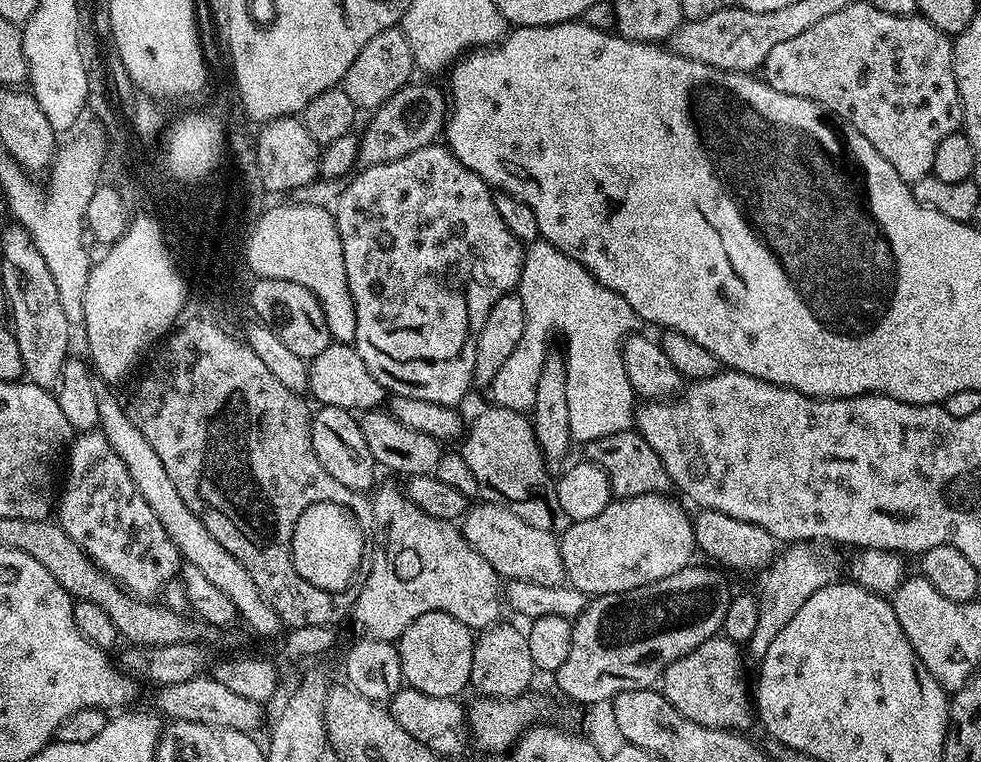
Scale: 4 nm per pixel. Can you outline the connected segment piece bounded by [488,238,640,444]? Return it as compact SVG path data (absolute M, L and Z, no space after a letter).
M543 238L525 247L522 274L519 276L516 291L522 298L525 329L522 330L521 341L494 376L492 385L489 385L488 392L493 398L491 401L497 407L529 411L534 402L538 375L544 365L544 357L548 354L547 343L550 337L560 335L566 344L566 400L570 407L573 441L585 444L606 437L607 434L627 431L635 419L636 395L625 374L621 346L627 336L633 335L639 329L637 326L640 326L640 319L634 308L616 291L602 286L580 262Z

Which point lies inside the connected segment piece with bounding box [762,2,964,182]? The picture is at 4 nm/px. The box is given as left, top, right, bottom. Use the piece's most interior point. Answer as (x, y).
(891, 77)

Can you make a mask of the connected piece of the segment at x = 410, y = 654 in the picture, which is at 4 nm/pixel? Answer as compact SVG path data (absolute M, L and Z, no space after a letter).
M431 612L422 614L422 618L416 621L400 635L398 647L400 650L400 665L402 674L406 681L407 687L422 690L422 694L431 696L450 696L459 697L463 688L469 687L471 678L471 662L474 659L474 632L473 629L467 628L458 618L450 618L450 614L441 612Z

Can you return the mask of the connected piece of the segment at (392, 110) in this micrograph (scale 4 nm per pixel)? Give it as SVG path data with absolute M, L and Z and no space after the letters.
M409 82L399 88L381 108L369 115L372 117L368 125L364 132L359 133L360 149L356 162L361 169L406 158L406 154L414 154L414 150L422 150L427 144L437 143L441 139L450 111L449 97L443 87L440 89L432 84L416 83Z

